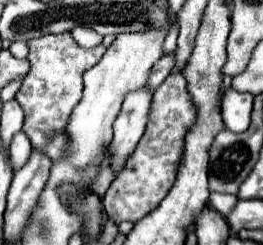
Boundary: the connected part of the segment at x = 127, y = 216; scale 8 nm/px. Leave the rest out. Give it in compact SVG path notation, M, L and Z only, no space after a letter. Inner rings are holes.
M170 74L164 84L154 92L146 132L137 144L136 154L128 160L128 170L112 184L102 199L104 210L114 222L138 222L150 210L160 206L168 190L172 188L178 172L178 164L184 152L184 136L196 124L196 104L186 88L182 74Z

